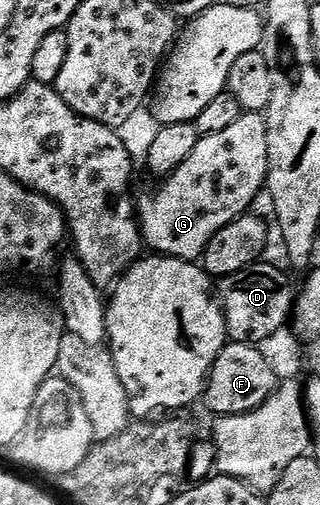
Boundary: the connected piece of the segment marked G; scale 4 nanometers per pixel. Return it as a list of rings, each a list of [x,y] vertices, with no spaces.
[[[243,112],[232,127],[219,131],[216,135],[199,137],[192,155],[176,167],[176,171],[161,182],[162,185],[151,197],[138,197],[136,209],[140,214],[142,239],[150,245],[155,254],[197,262],[208,247],[212,235],[219,233],[228,223],[247,212],[246,209],[266,187],[268,175],[268,131],[266,119],[261,113]]]

